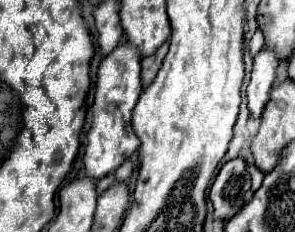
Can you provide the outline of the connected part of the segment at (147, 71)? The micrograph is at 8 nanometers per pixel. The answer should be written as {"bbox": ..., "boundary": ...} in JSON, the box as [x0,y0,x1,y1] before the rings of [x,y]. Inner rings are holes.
{"bbox":[142,43,168,89],"boundary":[[[164,43],[156,55],[142,59],[142,89],[146,89],[154,81],[158,69],[162,65],[162,59],[166,57],[166,53],[168,53],[168,43]]]}

